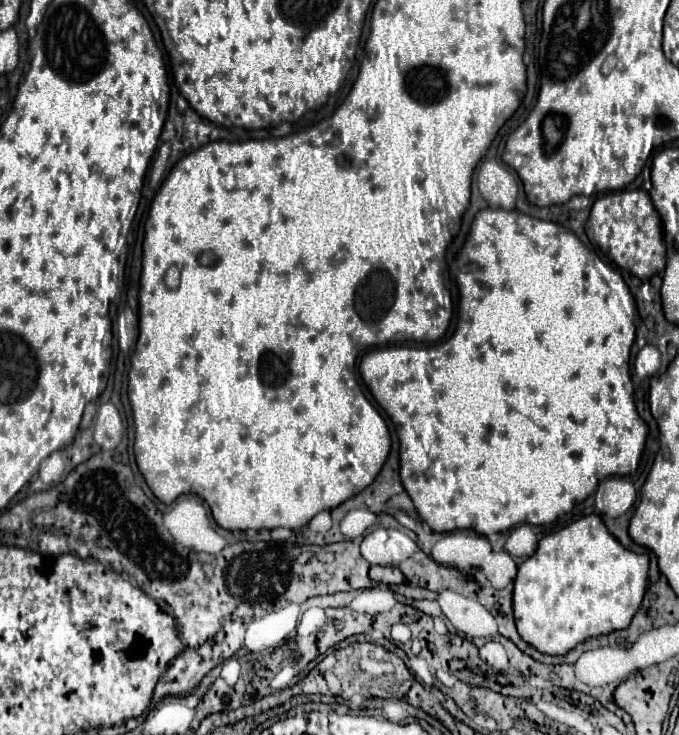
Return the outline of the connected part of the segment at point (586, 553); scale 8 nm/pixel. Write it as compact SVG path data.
M587 515L557 533L545 535L537 551L519 565L513 593L513 611L517 631L523 641L547 655L565 655L577 643L629 627L641 607L647 587L649 557L625 549L605 527L599 515Z

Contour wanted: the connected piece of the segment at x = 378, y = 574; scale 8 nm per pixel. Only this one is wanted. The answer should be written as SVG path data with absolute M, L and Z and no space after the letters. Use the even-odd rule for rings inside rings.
M371 567L369 569L369 577L377 585L397 585L397 583L405 581L403 573L397 567Z

